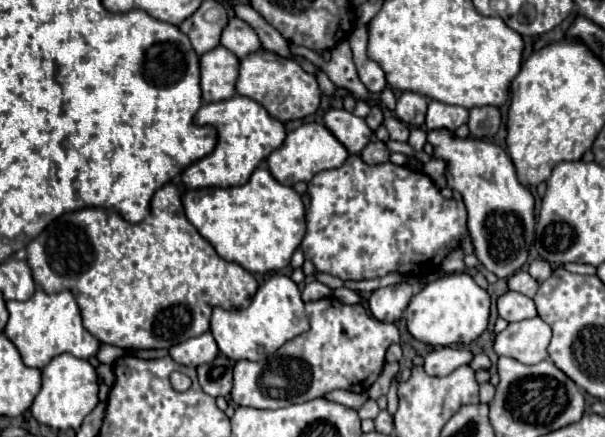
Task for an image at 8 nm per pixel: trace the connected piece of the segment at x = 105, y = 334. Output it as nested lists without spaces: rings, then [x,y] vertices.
[[[172,182],[152,196],[150,216],[138,224],[126,222],[116,210],[108,210],[106,214],[104,208],[82,208],[56,218],[26,246],[26,252],[34,282],[44,292],[70,290],[80,306],[84,328],[100,342],[126,350],[170,348],[200,336],[210,328],[212,308],[248,308],[258,288],[256,278],[248,270],[222,260],[212,244],[188,222],[180,190]]]

